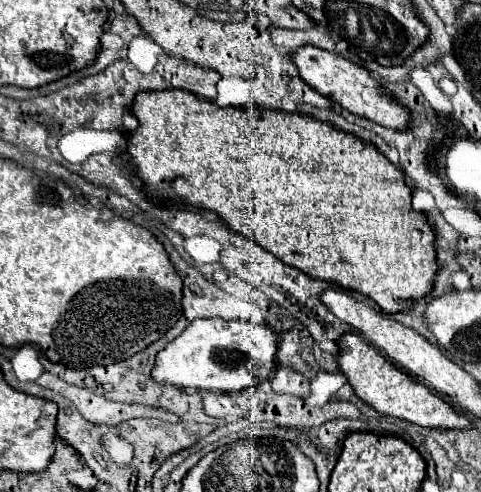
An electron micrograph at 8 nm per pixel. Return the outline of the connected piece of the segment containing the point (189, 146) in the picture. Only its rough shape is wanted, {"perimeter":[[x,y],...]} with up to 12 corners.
{"perimeter":[[139,92],[151,204],[217,214],[385,314],[435,234],[313,116]]}

